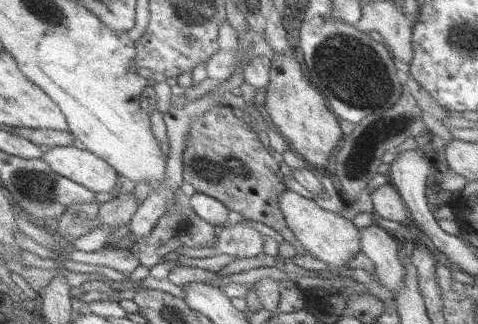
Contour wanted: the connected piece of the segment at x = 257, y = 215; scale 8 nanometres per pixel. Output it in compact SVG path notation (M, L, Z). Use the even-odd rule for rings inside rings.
M216 103L193 118L183 141L183 182L188 182L195 193L218 200L229 212L238 214L244 222L256 222L272 228L294 247L296 256L306 255L298 240L286 228L282 212L278 208L278 197L287 190L284 186L285 177L256 133L242 118L234 116L229 105Z

